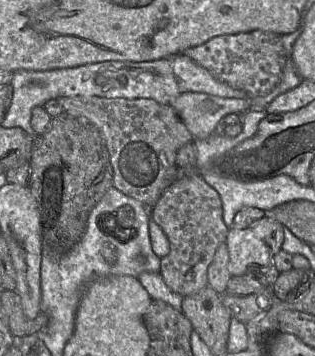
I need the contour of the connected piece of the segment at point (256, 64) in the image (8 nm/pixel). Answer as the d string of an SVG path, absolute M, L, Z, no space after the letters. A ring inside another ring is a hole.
M261 30L220 35L185 50L184 55L207 69L217 80L254 98L268 94L281 80L285 65L281 36Z

